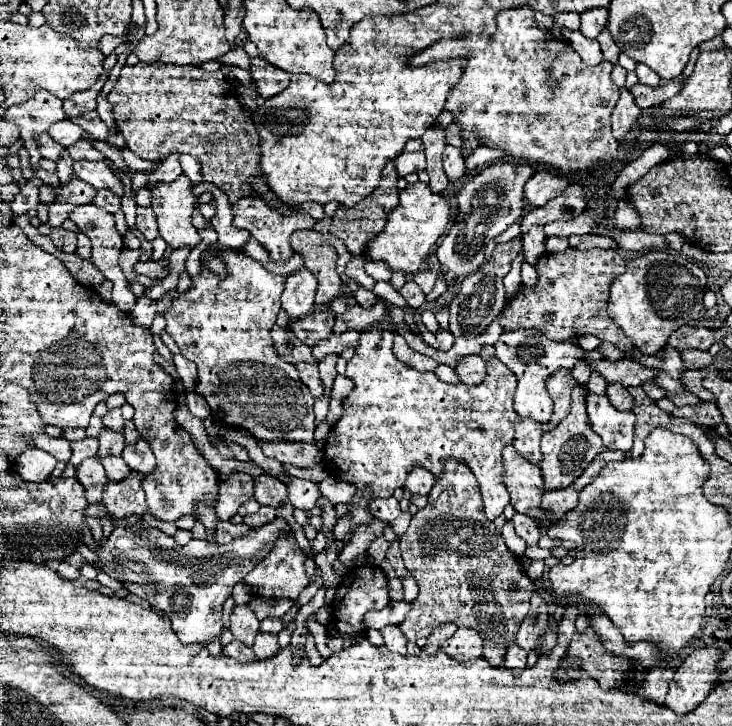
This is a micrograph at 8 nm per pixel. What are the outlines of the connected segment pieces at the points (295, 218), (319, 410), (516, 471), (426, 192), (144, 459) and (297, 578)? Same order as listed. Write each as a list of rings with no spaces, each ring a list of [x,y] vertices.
[[[250,195],[250,197],[242,197],[240,201],[236,201],[232,205],[232,215],[234,215],[234,225],[240,229],[250,231],[250,235],[254,239],[258,239],[258,243],[270,253],[270,257],[274,261],[286,261],[294,255],[292,247],[290,247],[290,235],[298,229],[312,229],[316,219],[312,219],[308,213],[294,213],[294,215],[280,215],[274,209],[270,209],[266,205],[266,201],[258,195]]]
[[[331,392],[316,399],[313,406],[313,411],[315,415],[315,425],[318,425],[323,420],[325,420],[328,413],[328,406],[329,406],[330,400],[331,400]]]
[[[506,445],[502,451],[502,461],[506,469],[506,487],[510,493],[510,503],[516,511],[528,513],[536,519],[552,517],[552,511],[536,509],[540,507],[544,495],[544,479],[538,465],[526,461],[512,445]]]
[[[412,183],[404,191],[400,191],[400,205],[388,215],[388,223],[380,235],[376,235],[368,243],[366,257],[370,259],[384,259],[394,271],[404,273],[418,273],[430,253],[430,247],[438,237],[444,233],[450,221],[450,201],[444,195],[432,193],[426,183]]]
[[[138,439],[136,443],[132,445],[126,445],[124,451],[122,451],[122,459],[128,463],[130,469],[138,471],[138,473],[152,473],[154,465],[156,465],[156,457],[148,445],[146,439]]]
[[[294,535],[288,537],[280,537],[276,541],[276,545],[272,547],[272,551],[268,553],[266,559],[262,559],[262,565],[256,565],[256,569],[252,569],[244,583],[250,587],[252,595],[256,597],[286,597],[286,599],[298,599],[300,591],[308,585],[308,575],[304,571],[304,559],[306,555],[302,553],[302,549],[298,547]]]

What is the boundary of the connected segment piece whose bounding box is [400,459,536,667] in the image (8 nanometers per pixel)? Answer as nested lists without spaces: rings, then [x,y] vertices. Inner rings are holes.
[[[446,459],[444,471],[440,477],[436,477],[436,483],[428,495],[428,505],[420,509],[410,525],[408,531],[400,537],[400,551],[406,569],[414,575],[420,593],[414,599],[414,607],[408,613],[406,621],[400,623],[402,633],[408,641],[416,641],[418,637],[428,637],[432,629],[454,623],[456,627],[470,627],[480,633],[484,639],[486,659],[490,665],[502,665],[502,657],[506,653],[506,647],[514,643],[514,635],[522,623],[522,619],[530,611],[530,597],[534,595],[536,587],[534,581],[524,575],[522,563],[516,555],[510,553],[506,547],[502,535],[494,527],[492,521],[486,519],[482,509],[482,495],[478,489],[478,481],[470,471],[456,471],[460,465],[464,465],[458,459]]]

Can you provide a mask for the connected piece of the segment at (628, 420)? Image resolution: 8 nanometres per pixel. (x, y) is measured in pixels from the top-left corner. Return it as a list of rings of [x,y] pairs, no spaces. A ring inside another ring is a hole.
[[[586,395],[587,413],[594,431],[602,437],[604,449],[624,451],[632,449],[634,439],[634,413],[618,411],[606,395]]]

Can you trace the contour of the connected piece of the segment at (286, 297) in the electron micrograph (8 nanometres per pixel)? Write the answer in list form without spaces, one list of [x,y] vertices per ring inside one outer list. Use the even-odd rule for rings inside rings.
[[[300,269],[286,277],[284,293],[282,293],[282,309],[292,319],[306,317],[314,307],[314,295],[316,295],[316,277],[308,269]]]

